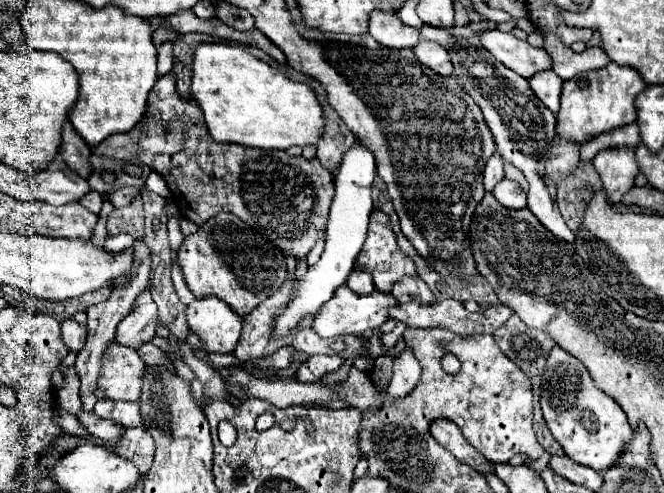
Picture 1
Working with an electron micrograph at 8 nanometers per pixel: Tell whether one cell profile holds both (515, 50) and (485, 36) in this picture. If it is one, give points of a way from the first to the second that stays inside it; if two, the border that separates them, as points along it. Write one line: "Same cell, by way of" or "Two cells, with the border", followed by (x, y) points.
Same cell, by way of (500, 40)

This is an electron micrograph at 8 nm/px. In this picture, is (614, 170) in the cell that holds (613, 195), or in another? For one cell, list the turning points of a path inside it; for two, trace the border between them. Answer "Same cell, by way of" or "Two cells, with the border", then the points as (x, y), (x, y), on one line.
Same cell, by way of (612, 194)

